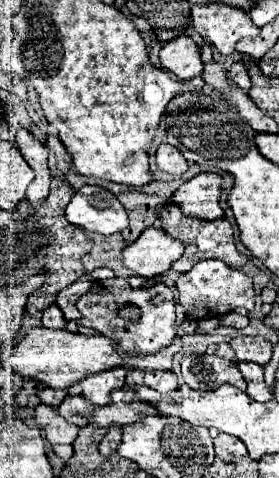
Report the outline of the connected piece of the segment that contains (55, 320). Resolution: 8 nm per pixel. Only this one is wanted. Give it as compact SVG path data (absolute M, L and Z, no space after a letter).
M53 304L43 312L43 326L53 328L53 330L65 328L65 318L63 318L63 312L59 310L59 306Z

